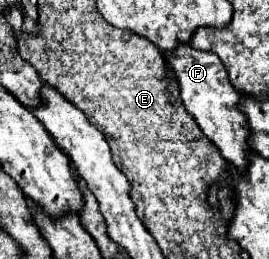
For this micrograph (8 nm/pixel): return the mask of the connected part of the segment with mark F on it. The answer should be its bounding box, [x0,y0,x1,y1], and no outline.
[165,43,249,171]

